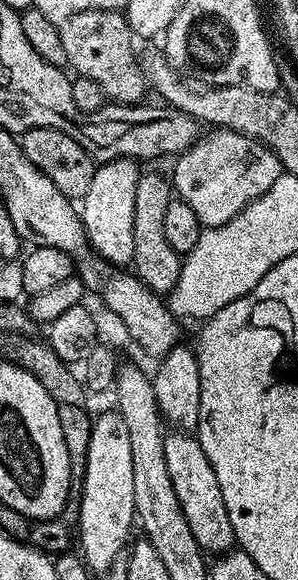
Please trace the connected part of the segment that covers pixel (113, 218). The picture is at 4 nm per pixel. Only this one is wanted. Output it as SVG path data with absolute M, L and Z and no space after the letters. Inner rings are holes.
M115 159L112 163L96 166L89 193L81 200L81 218L90 250L112 265L127 265L133 257L133 208L137 202L137 181L140 164L133 159Z

